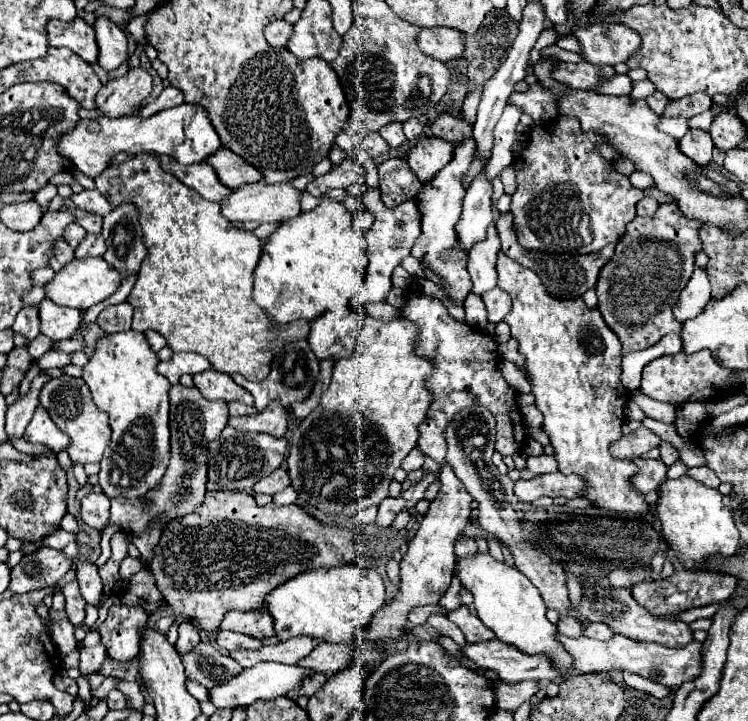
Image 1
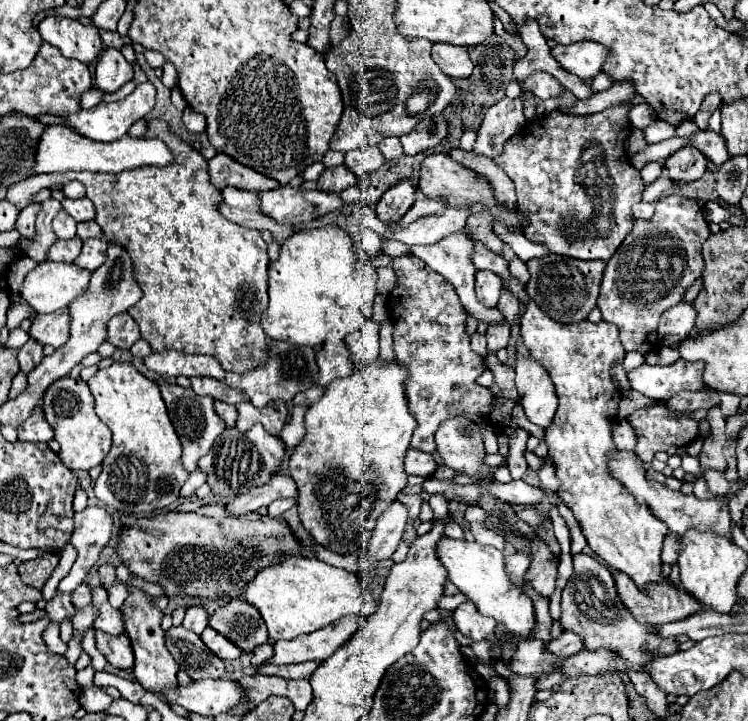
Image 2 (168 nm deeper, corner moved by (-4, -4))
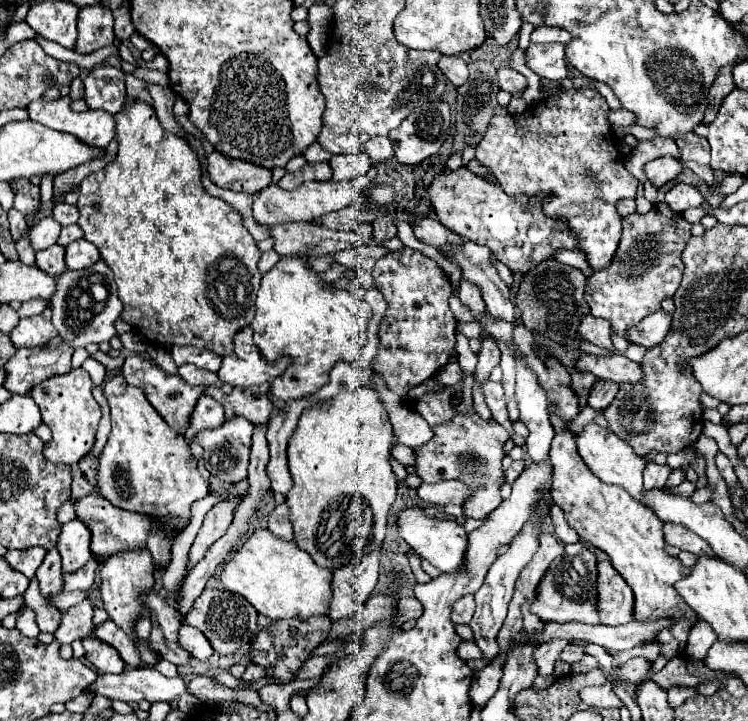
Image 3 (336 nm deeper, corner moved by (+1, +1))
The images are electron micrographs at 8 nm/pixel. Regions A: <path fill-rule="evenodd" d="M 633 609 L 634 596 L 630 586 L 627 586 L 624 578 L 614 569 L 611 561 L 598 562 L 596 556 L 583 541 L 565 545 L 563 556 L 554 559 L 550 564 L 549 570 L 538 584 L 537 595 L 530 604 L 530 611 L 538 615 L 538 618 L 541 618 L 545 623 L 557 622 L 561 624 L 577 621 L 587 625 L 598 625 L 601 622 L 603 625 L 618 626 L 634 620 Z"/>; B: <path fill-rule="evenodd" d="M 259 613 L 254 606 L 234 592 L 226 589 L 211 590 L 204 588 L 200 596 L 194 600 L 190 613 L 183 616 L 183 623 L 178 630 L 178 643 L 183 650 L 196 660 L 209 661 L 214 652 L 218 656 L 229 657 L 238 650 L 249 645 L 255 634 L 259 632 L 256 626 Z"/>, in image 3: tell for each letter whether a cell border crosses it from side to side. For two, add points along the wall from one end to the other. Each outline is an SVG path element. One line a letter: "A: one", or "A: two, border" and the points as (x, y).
A: two, border (597, 561), (596, 608), (600, 621)
B: two, border (183, 623), (186, 622), (195, 627), (215, 651)

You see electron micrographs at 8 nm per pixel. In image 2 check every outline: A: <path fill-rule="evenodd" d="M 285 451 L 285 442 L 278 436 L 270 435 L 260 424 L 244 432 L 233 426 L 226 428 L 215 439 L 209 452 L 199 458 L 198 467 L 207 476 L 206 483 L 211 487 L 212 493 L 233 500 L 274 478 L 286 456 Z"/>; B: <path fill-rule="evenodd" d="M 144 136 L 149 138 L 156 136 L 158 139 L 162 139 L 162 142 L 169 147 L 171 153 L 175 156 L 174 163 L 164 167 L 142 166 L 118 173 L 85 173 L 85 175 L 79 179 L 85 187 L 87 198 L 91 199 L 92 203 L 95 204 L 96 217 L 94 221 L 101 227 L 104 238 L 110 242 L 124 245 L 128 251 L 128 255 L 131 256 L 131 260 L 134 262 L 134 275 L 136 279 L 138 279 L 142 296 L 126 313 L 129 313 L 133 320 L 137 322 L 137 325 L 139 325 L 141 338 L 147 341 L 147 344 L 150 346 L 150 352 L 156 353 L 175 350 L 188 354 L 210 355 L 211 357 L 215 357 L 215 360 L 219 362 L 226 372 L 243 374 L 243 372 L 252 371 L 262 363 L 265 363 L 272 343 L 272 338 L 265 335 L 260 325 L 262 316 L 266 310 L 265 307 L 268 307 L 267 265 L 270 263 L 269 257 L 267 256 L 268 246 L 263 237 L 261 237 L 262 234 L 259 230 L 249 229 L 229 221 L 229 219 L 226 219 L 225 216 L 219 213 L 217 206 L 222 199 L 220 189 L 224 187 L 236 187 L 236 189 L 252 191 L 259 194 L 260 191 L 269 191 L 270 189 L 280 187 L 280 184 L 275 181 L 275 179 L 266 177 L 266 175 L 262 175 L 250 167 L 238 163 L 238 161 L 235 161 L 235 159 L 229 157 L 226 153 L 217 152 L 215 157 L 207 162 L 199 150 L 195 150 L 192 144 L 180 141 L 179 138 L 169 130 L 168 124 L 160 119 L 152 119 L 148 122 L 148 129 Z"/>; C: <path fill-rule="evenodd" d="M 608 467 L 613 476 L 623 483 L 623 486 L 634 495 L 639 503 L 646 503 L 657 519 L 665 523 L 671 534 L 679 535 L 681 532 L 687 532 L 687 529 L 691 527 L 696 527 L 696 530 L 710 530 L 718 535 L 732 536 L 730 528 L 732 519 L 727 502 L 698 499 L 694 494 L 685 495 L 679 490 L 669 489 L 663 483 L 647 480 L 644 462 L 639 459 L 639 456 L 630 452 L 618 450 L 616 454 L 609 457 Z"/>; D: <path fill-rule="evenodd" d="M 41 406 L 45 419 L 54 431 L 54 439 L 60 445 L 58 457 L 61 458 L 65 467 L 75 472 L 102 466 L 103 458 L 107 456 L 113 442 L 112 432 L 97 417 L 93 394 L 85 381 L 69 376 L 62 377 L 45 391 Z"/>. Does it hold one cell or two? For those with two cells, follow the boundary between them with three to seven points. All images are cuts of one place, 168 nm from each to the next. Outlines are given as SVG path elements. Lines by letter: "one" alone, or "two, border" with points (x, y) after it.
A: one
B: two, border (208, 162), (207, 172), (209, 180), (219, 190)
C: one
D: one

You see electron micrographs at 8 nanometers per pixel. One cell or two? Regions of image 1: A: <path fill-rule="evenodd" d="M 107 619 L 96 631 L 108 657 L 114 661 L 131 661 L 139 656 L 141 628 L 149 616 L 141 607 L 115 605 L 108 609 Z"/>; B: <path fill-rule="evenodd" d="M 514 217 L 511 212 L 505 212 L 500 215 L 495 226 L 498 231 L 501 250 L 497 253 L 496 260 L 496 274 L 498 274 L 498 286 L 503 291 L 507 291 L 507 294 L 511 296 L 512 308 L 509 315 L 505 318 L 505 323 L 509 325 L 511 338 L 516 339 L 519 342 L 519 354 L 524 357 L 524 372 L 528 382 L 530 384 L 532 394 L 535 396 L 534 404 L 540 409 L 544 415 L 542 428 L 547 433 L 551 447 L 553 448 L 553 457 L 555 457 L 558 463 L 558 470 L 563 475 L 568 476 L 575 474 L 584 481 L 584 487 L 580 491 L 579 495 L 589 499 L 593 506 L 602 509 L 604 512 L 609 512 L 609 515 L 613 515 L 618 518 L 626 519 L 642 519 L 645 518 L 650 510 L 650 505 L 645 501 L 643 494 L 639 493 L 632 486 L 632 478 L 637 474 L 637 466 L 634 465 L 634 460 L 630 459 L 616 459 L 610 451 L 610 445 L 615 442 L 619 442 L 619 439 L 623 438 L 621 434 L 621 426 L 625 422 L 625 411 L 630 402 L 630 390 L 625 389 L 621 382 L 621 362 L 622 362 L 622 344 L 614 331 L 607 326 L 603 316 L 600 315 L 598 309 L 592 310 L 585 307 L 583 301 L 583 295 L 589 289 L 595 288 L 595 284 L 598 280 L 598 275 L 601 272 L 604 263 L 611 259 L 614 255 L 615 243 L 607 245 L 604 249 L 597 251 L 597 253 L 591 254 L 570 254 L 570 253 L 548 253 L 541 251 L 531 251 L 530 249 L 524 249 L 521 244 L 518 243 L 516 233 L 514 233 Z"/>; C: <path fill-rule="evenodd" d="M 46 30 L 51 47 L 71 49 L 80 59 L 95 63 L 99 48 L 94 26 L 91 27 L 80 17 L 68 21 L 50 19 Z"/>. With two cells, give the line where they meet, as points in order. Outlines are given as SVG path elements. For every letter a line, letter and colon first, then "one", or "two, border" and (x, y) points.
A: one
B: two, border (501, 250), (510, 258), (529, 268), (540, 279), (548, 294), (558, 299), (581, 298)
C: one

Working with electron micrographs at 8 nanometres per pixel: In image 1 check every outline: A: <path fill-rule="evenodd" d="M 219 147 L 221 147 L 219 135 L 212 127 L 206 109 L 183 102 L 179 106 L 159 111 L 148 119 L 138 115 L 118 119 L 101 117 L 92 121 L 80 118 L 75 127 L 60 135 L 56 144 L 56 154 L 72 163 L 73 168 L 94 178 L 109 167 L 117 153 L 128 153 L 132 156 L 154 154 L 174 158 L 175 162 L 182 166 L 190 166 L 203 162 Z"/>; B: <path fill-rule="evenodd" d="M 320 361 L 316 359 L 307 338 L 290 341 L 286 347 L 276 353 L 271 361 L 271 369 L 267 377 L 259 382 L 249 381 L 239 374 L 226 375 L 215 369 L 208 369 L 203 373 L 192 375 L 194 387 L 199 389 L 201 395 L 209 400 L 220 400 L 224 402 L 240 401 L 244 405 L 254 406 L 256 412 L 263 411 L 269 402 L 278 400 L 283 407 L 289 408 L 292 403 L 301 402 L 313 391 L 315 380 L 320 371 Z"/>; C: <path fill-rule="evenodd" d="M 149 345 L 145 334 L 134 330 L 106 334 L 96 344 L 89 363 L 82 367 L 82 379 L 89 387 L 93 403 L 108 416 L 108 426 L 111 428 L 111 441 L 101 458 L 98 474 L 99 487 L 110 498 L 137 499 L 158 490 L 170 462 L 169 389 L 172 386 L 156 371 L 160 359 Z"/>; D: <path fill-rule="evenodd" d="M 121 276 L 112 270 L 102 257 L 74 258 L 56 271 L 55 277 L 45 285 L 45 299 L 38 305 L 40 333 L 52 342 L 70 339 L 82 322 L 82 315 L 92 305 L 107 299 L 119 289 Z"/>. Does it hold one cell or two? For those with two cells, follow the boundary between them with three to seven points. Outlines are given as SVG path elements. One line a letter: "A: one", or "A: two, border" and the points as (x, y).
A: one
B: two, border (230, 375), (253, 397), (254, 405)
C: one
D: two, border (45, 299), (56, 305), (71, 306), (82, 313)

